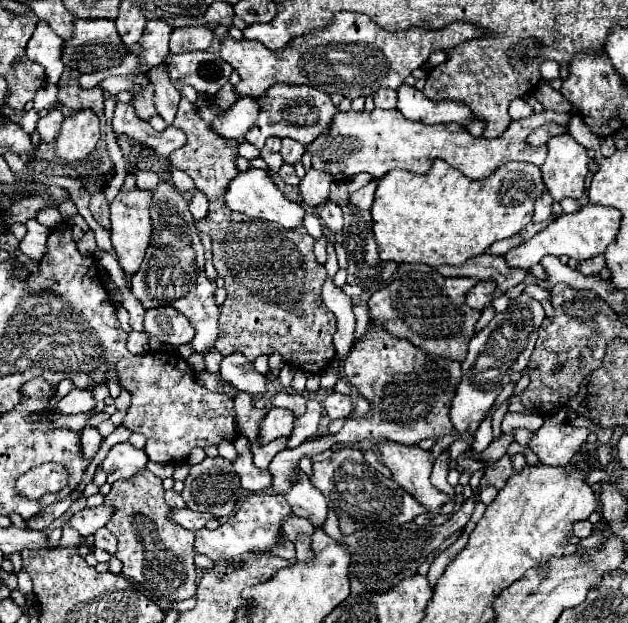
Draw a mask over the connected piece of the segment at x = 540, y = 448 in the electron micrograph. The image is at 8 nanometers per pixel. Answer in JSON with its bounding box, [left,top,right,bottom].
[531,423,589,465]

